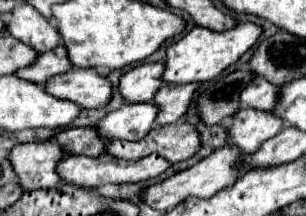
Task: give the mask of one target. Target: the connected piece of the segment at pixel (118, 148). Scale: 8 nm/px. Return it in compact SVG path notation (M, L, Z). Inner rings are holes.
M171 123L163 127L155 127L141 141L111 141L107 153L119 159L143 159L151 153L165 157L171 163L191 159L201 149L199 131L191 123Z

